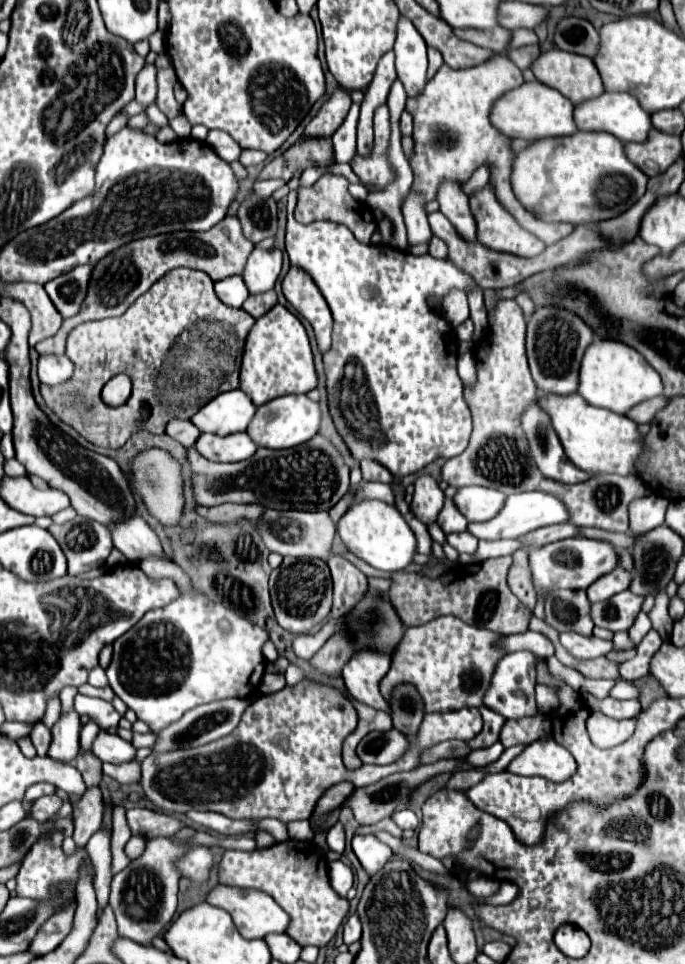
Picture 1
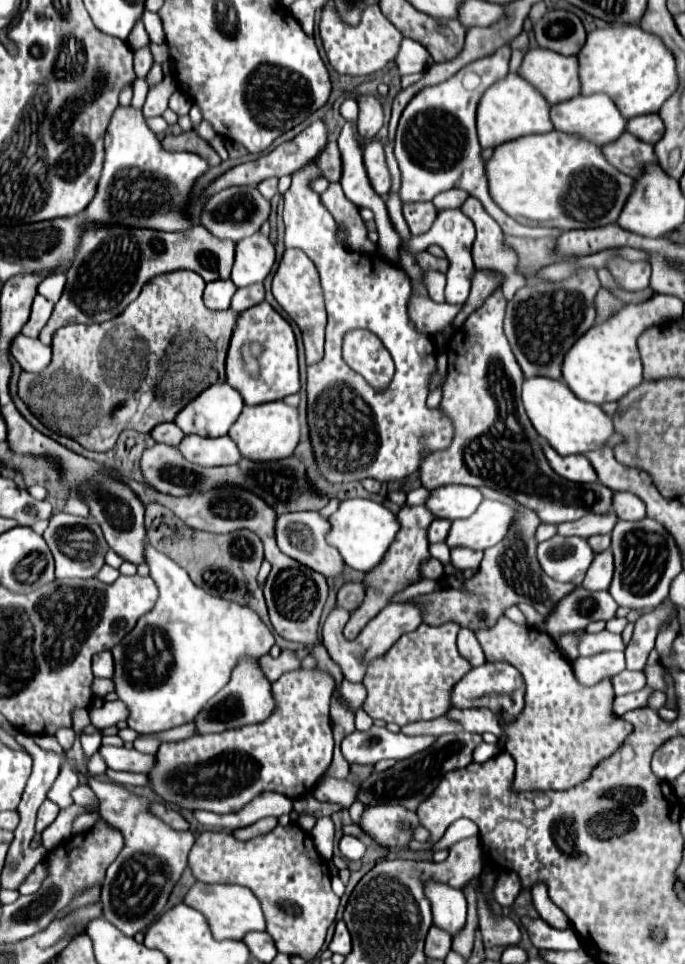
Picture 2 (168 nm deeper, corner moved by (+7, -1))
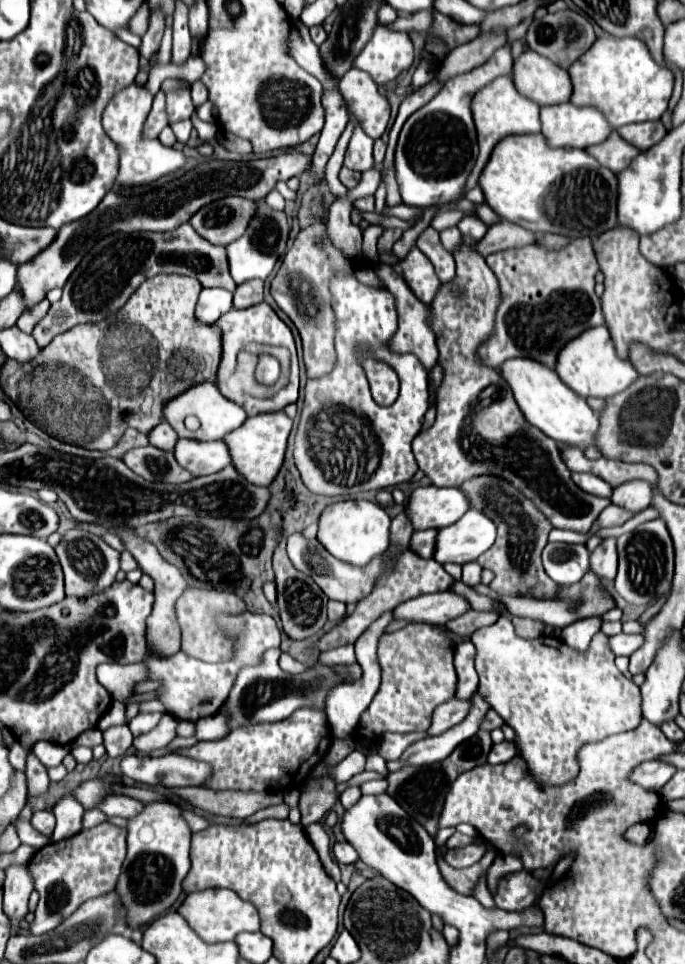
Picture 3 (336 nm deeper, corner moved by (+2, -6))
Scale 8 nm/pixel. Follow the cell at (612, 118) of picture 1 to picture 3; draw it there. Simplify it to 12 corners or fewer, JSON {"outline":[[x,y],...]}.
{"outline":[[564,102],[540,110],[542,134],[588,148],[614,128],[598,108]]}

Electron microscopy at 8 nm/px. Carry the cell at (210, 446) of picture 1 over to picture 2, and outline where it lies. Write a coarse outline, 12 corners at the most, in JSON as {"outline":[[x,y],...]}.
{"outline":[[185,435],[179,451],[201,467],[239,463],[227,435],[217,439]]}

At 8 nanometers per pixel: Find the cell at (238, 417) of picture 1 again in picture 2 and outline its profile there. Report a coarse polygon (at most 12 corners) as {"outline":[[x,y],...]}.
{"outline":[[215,383],[187,403],[175,425],[187,435],[227,435],[241,395]]}

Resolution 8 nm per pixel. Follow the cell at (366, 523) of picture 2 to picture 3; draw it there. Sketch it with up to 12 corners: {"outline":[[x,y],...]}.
{"outline":[[368,500],[320,516],[318,540],[338,560],[366,566],[390,544],[390,516]]}

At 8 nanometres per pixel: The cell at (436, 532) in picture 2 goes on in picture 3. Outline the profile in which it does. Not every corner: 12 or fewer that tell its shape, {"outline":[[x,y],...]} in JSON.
{"outline":[[438,530],[412,534],[412,548],[424,558],[436,550]]}

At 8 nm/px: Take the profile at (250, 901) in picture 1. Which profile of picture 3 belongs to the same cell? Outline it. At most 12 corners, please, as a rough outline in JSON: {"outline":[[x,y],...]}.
{"outline":[[222,888],[188,894],[178,912],[208,944],[258,932],[256,906]]}

